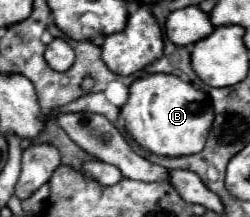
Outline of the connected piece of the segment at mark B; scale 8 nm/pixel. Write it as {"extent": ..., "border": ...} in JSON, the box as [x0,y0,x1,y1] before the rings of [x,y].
{"extent":[121,74,213,156],"border":[[[149,74],[145,78],[135,80],[129,86],[129,100],[121,108],[121,116],[125,120],[125,130],[131,134],[131,138],[145,150],[161,154],[161,156],[187,156],[197,154],[205,146],[207,132],[213,124],[213,106],[209,104],[209,98],[205,92],[195,90],[191,84],[183,82],[175,74]]]}

